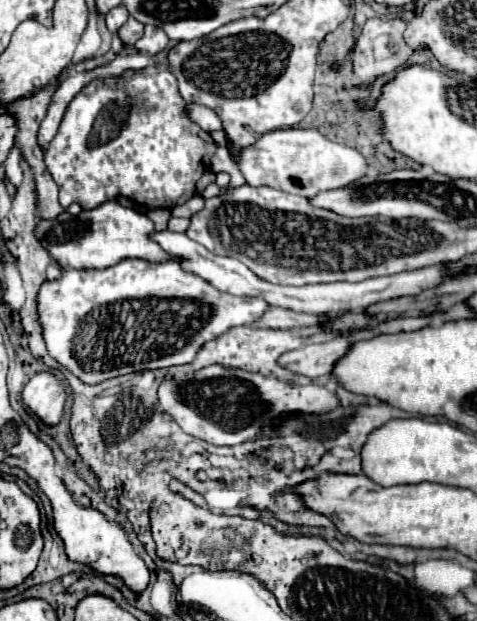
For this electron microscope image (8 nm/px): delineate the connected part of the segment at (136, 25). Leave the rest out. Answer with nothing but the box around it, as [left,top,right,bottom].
[118,16,144,46]

